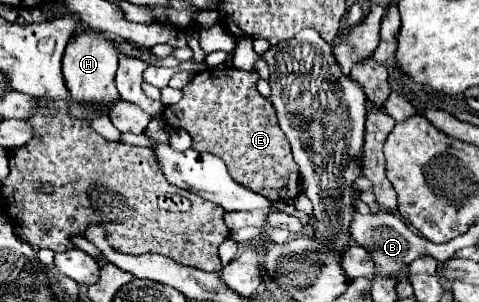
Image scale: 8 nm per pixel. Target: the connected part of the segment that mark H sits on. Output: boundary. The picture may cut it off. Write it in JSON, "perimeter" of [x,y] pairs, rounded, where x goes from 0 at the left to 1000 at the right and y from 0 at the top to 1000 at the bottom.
{"perimeter":[[[169,96],[161,103],[136,162],[132,182],[132,255],[148,301],[152,334],[177,341],[177,348],[232,348],[248,328],[248,308],[240,295],[240,235],[248,202],[248,162],[228,136],[215,109],[194,96]]]}

